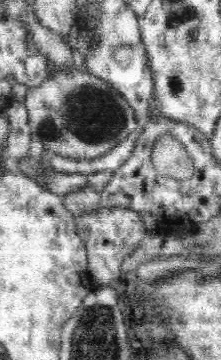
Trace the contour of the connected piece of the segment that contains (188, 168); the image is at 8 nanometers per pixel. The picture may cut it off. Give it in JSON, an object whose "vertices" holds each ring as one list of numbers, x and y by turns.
{"vertices":[[173,135,159,137,154,142,150,157,159,175,183,180,191,178,195,172,191,155,185,145]]}

